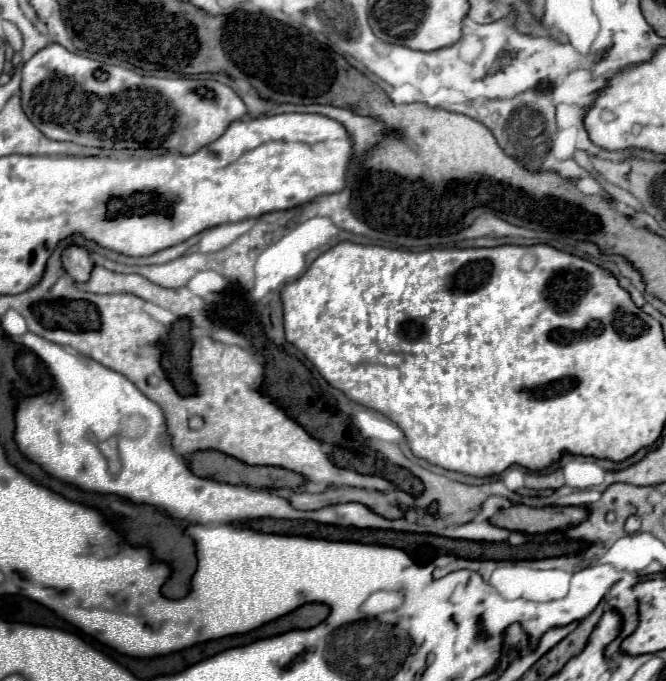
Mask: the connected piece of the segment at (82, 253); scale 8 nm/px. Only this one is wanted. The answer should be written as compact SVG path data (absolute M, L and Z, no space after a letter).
M72 246L72 248L64 250L62 264L64 264L66 274L74 282L86 282L92 274L92 268L94 268L90 254L84 248L78 248L78 246Z

